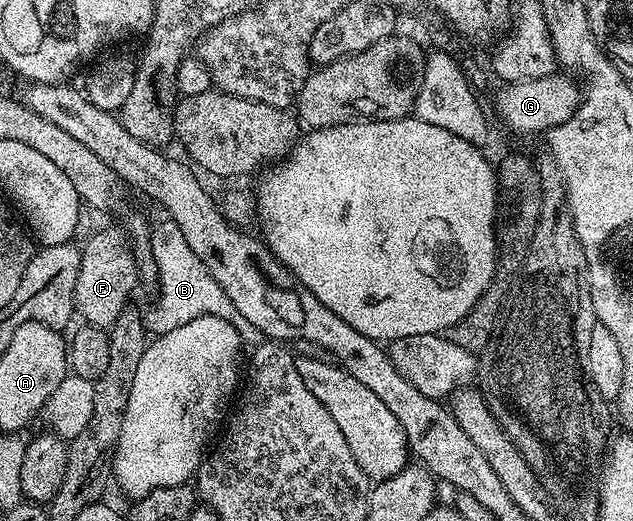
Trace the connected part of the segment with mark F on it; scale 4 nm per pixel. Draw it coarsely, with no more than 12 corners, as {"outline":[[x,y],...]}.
{"outline":[[122,227],[81,244],[75,311],[110,329],[140,283]]}

